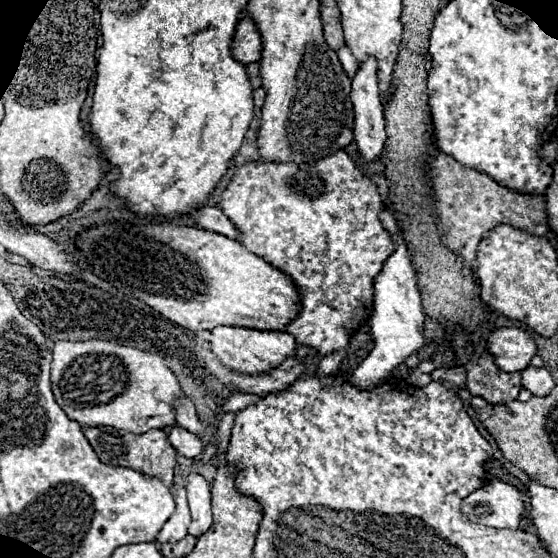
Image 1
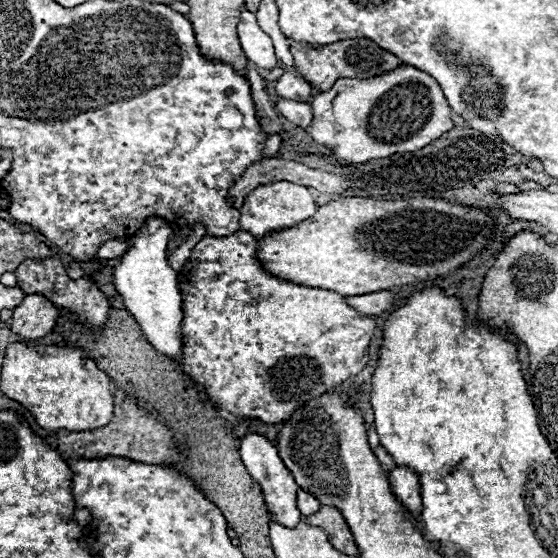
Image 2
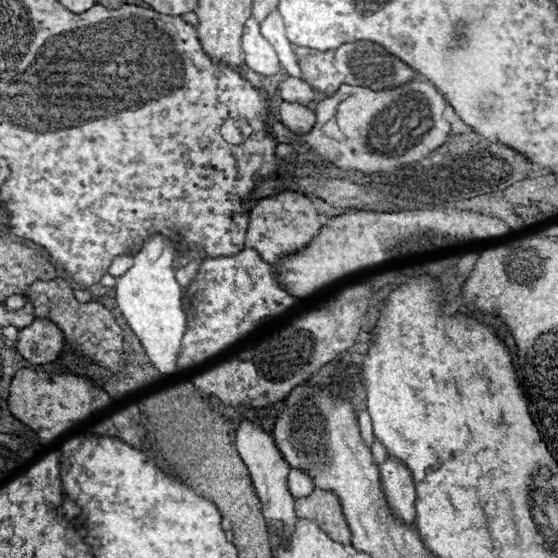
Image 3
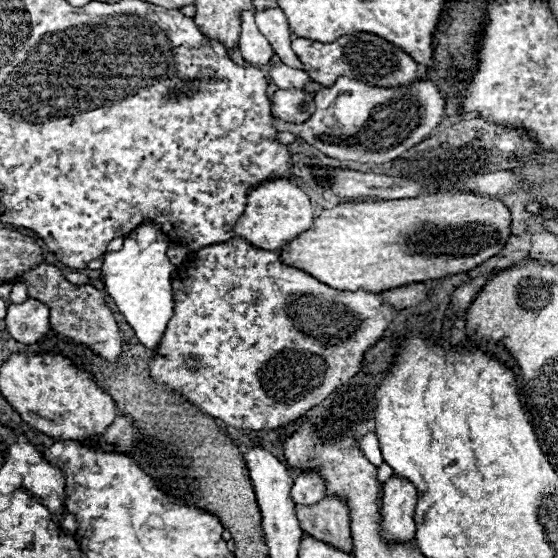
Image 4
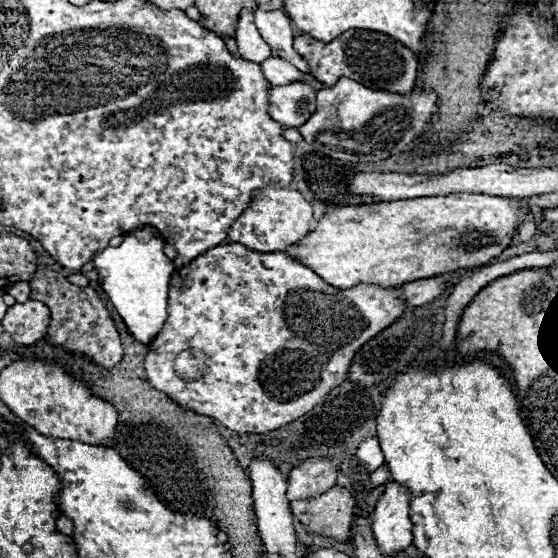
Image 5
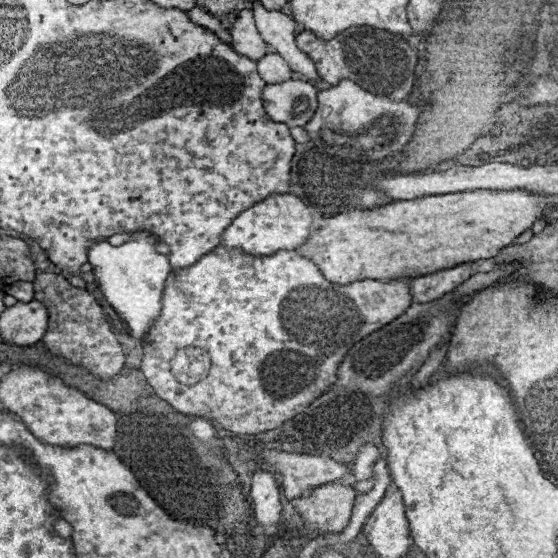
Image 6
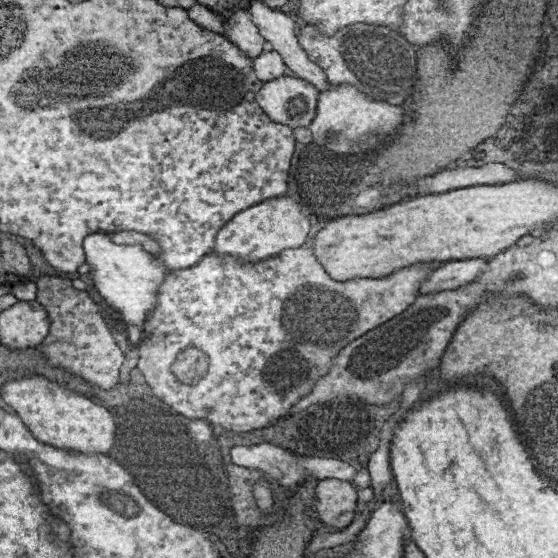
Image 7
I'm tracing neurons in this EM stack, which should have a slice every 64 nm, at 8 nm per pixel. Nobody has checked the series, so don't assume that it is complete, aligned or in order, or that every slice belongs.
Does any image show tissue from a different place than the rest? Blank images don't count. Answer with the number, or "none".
none

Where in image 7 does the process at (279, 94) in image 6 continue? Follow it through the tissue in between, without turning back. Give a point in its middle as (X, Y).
(288, 101)

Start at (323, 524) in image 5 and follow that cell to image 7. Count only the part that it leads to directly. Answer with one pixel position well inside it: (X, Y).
(336, 500)

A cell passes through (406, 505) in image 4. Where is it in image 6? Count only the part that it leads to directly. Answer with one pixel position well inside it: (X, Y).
(388, 531)

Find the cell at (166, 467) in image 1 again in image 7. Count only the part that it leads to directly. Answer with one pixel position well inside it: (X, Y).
(382, 63)

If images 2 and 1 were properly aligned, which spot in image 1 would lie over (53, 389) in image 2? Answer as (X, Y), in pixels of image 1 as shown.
(530, 275)

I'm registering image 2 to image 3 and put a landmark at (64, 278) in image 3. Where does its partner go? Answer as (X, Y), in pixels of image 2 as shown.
(56, 259)

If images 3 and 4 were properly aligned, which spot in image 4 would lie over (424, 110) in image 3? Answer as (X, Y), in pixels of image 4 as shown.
(420, 101)

